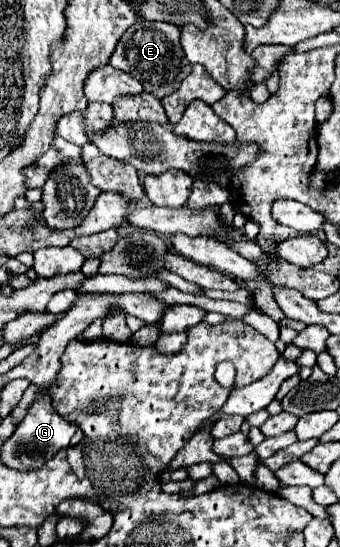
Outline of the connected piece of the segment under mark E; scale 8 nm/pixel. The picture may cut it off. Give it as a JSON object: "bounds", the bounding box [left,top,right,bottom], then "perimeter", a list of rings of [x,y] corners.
{"bounds":[109,21,191,99],"perimeter":[[[139,21],[125,31],[125,35],[119,39],[109,65],[117,69],[135,69],[135,77],[143,83],[147,93],[153,93],[157,99],[163,99],[165,95],[171,95],[177,91],[181,81],[189,75],[191,63],[185,59],[183,47],[181,47],[181,29],[171,23],[161,21]]]}

